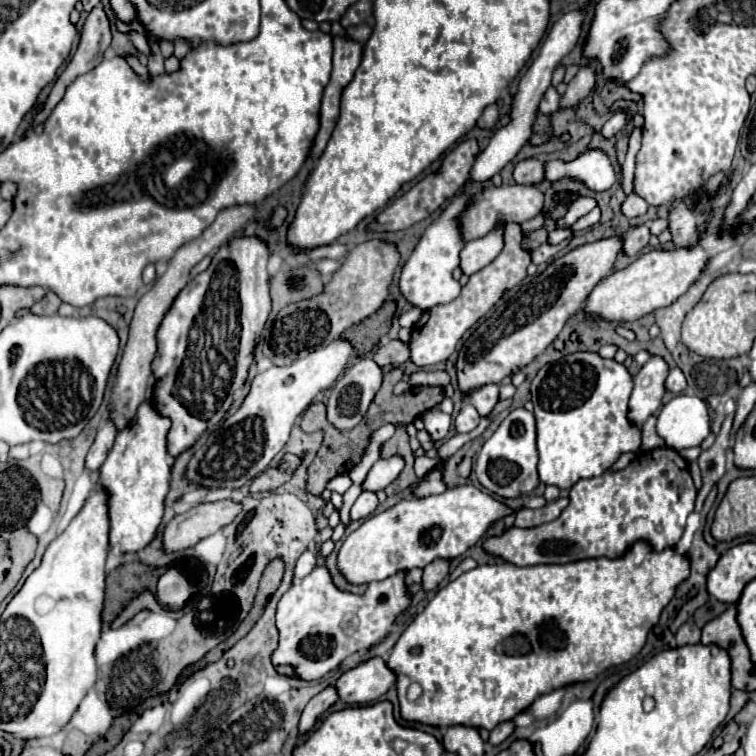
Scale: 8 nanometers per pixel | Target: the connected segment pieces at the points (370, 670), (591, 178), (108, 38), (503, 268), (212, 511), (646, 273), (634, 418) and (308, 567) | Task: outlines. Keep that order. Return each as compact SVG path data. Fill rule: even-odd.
M372 658L364 664L358 664L352 670L346 670L334 684L338 692L338 700L342 704L362 706L376 702L382 694L394 686L396 676L388 672L388 666L382 658Z
M588 148L574 160L552 160L546 164L546 180L556 182L560 178L572 178L594 192L604 192L614 186L616 172L604 150Z
M98 4L86 18L84 26L82 26L82 40L78 44L78 50L74 54L74 58L70 60L70 64L66 66L66 70L58 76L44 108L36 114L36 122L44 122L48 112L62 100L64 90L70 86L70 82L74 82L76 76L90 72L94 66L98 66L106 54L106 50L110 48L112 42L112 34L110 34L110 20L106 16L106 10L102 8L102 4Z
M506 224L504 226L504 248L502 252L482 270L478 270L476 274L470 276L468 284L462 286L462 292L456 300L448 302L448 304L438 304L430 310L426 310L422 314L422 318L412 326L412 338L410 338L410 360L424 368L424 366L434 366L440 364L444 360L448 360L448 356L454 352L458 340L464 336L464 332L476 322L480 320L490 306L494 306L504 290L514 288L516 284L520 284L526 278L526 268L532 262L530 254L526 250L522 250L522 230L518 224Z
M234 500L200 502L190 510L174 516L164 530L164 550L176 552L196 546L202 538L212 536L230 524L242 512L242 504Z
M732 230L724 232L722 236L718 232L702 232L700 234L700 244L696 244L696 248L672 248L672 250L652 250L644 256L640 256L638 260L634 260L628 268L612 272L610 276L606 276L600 284L596 284L596 288L592 290L592 294L588 296L586 302L586 312L590 316L598 316L602 320L608 322L630 322L630 320L638 320L650 312L654 312L656 308L668 306L674 300L678 300L706 270L710 258L714 258L718 252L730 248L734 244L734 236Z
M652 356L636 374L634 390L628 404L628 420L642 428L648 416L656 414L662 406L664 380L668 376L668 364L660 356Z
M306 550L306 552L298 558L298 562L296 562L296 568L294 568L294 580L300 580L300 578L308 576L308 574L312 572L314 566L316 566L316 554L310 552L310 550Z

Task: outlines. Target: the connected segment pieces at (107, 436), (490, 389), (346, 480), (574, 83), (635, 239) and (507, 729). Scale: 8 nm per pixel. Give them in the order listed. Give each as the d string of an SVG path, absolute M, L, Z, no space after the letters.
M106 418L102 422L98 434L96 434L96 440L94 440L88 456L86 456L86 470L94 472L94 470L98 470L104 464L108 452L112 450L114 438L116 438L116 430L112 428L112 424L108 424L108 418Z
M488 384L484 388L478 388L476 392L472 392L472 396L464 396L464 400L468 404L472 404L478 414L484 418L484 416L490 416L494 406L498 404L498 386L496 384Z
M348 473L340 474L334 477L332 480L328 482L326 488L338 492L339 494L343 495L344 492L352 485L352 481L350 480Z
M580 66L578 74L568 82L568 90L562 96L562 108L572 108L574 104L582 102L596 84L596 66Z
M642 224L642 226L632 228L632 230L628 232L626 240L624 240L624 252L626 252L628 256L636 256L636 254L648 244L648 238L650 238L648 226Z
M502 722L502 724L498 724L494 730L490 730L488 744L492 744L492 746L502 744L502 742L512 734L512 730L514 730L514 724L510 724L510 722Z

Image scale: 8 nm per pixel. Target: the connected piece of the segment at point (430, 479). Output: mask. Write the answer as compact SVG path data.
M434 468L426 478L422 478L420 486L412 492L412 496L428 496L428 494L440 494L446 490L446 484L442 482L442 472Z

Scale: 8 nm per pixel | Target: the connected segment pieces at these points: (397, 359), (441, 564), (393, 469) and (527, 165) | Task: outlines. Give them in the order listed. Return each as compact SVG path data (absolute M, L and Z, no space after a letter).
M390 340L388 344L380 346L374 354L374 362L384 368L384 366L392 366L392 364L402 364L408 360L408 344L404 344L402 340Z
M436 558L434 562L430 562L424 568L424 576L422 576L424 590L436 590L440 586L440 582L448 576L448 570L450 570L450 560Z
M392 456L388 460L378 460L372 470L368 472L368 478L364 482L364 490L378 492L384 490L390 482L394 482L400 472L404 470L404 458L402 456Z
M536 158L522 160L514 166L516 184L540 184L544 180L544 162Z

